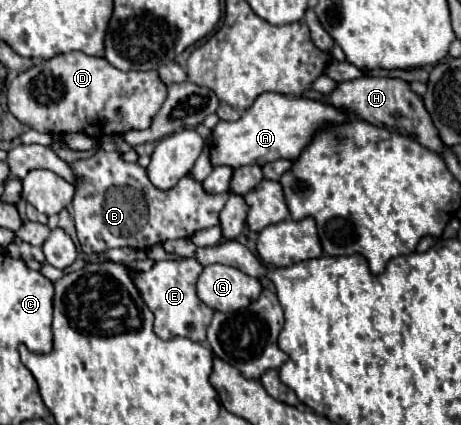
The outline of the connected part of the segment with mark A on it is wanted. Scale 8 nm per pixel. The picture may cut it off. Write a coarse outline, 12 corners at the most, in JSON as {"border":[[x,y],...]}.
{"border":[[262,93],[208,135],[210,163],[294,161],[316,127],[346,113]]}

